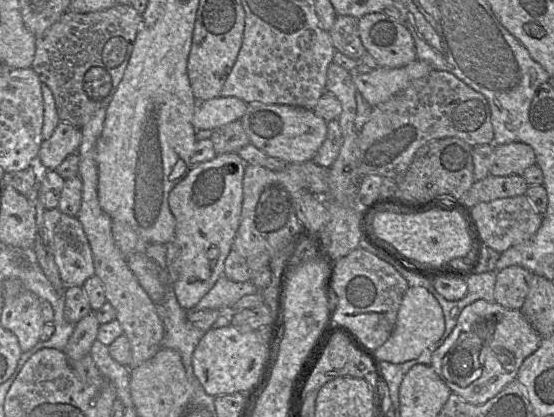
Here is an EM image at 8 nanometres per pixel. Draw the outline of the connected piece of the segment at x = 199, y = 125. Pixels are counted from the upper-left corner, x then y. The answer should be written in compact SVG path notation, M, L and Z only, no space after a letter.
M218 96L197 102L192 125L198 130L214 130L240 120L247 111L247 104L237 97Z

